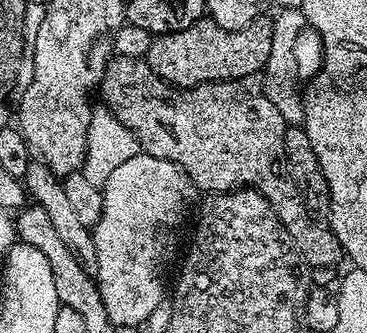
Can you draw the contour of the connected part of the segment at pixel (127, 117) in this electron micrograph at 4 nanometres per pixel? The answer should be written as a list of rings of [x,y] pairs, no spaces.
[[[117,55],[106,62],[100,95],[100,102],[131,129],[144,154],[171,161],[183,169],[198,192],[258,191],[275,209],[306,264],[333,267],[342,262],[343,252],[335,233],[314,219],[301,189],[289,176],[283,153],[287,125],[279,117],[279,109],[271,105],[257,75],[182,89],[160,79],[144,58]]]

